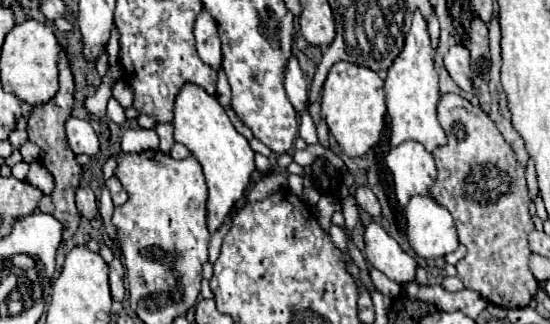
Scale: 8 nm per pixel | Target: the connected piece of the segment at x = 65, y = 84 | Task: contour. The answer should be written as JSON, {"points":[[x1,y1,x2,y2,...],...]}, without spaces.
{"points":[[62,53,62,59,60,59,60,89,58,89,56,97,48,105,34,107,34,111,28,119,28,139,34,141,42,149,40,161,54,175,54,191,40,199,38,209,42,213,54,215,64,225,62,227,62,243,68,241,76,233,78,223,80,223,80,213,74,205,74,191,76,191,76,187,82,179,82,169,76,165,74,153,68,149,66,131,64,131,64,125,66,125,66,121,72,113,72,103,74,103,72,93,74,93,74,79,72,79,72,71,70,71,70,65,68,65,68,57]]}

